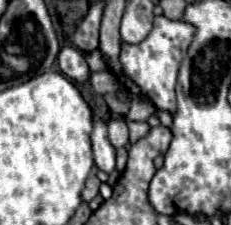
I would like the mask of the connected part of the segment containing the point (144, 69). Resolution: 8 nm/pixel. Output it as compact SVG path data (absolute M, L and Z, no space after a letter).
M155 17L155 25L147 35L147 39L143 39L137 45L129 45L121 41L119 61L121 61L123 75L131 79L137 87L141 87L141 95L147 97L159 111L167 111L175 115L177 73L179 73L181 59L193 41L193 35L195 35L195 27L187 21L171 21L167 17Z

